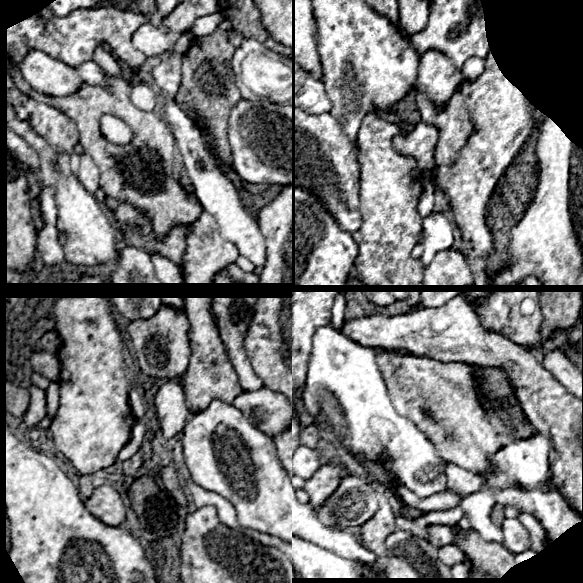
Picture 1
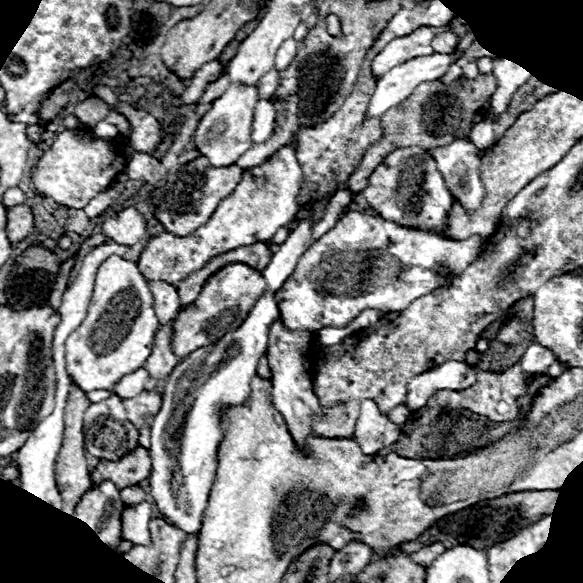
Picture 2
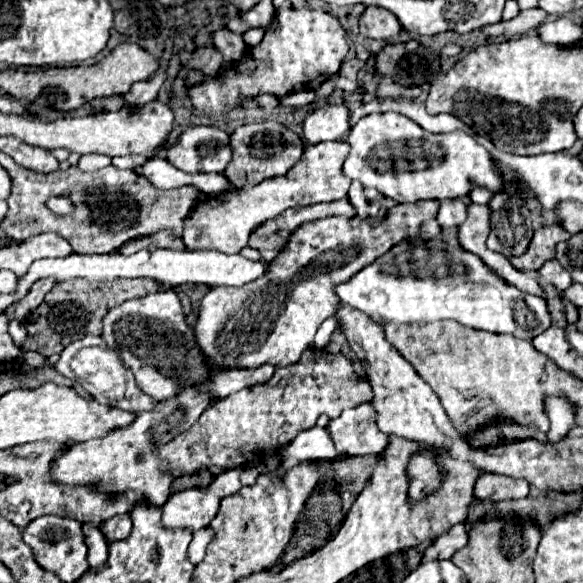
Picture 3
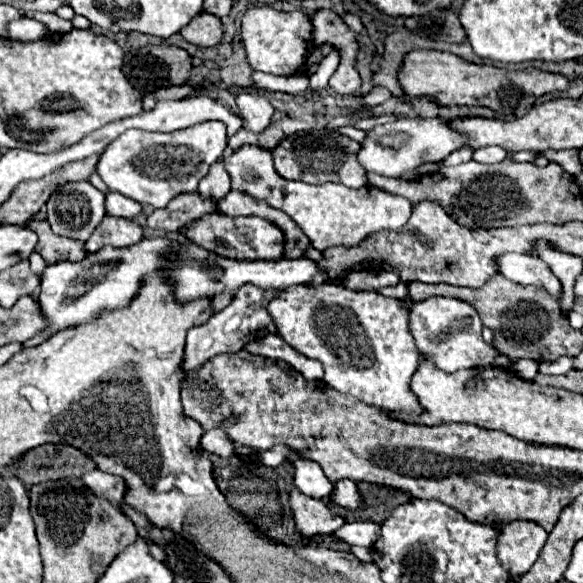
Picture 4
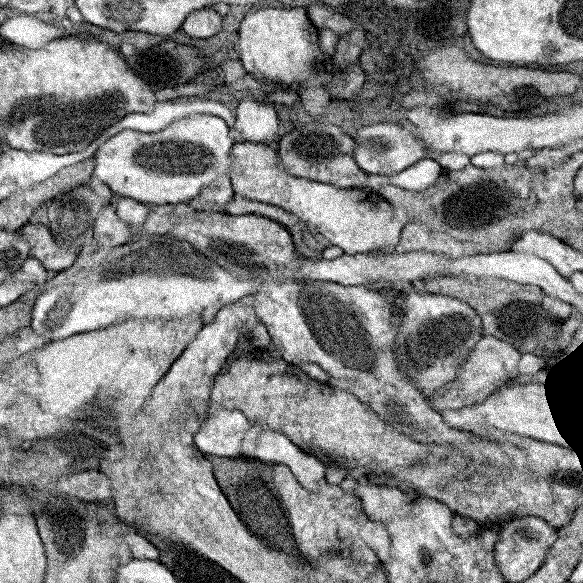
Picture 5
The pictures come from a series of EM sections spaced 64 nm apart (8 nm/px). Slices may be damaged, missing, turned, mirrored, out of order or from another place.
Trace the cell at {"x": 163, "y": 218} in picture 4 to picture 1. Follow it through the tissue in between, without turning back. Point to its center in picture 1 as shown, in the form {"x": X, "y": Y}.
{"x": 309, "y": 437}

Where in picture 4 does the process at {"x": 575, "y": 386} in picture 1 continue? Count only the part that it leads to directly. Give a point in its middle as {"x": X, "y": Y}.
{"x": 107, "y": 486}

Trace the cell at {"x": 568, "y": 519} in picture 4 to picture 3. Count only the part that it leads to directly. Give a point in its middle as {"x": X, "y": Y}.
{"x": 0, "y": 539}

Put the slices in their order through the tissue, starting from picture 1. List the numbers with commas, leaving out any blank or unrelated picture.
1, 3, 5, 2, 4

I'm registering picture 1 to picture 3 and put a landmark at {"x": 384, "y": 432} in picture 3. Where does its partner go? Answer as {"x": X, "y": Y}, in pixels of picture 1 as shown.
{"x": 459, "y": 297}

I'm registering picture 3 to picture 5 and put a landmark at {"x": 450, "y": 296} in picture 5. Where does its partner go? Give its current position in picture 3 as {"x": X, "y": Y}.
{"x": 132, "y": 296}

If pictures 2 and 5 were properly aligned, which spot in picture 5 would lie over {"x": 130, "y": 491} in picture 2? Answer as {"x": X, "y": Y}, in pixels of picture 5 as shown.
{"x": 36, "y": 264}

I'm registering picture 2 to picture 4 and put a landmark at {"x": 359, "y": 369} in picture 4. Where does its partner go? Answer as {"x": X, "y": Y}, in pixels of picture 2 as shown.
{"x": 393, "y": 277}

